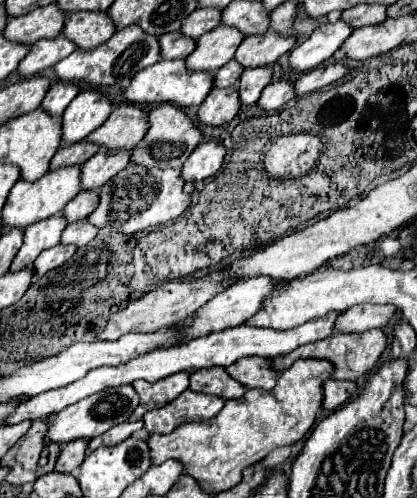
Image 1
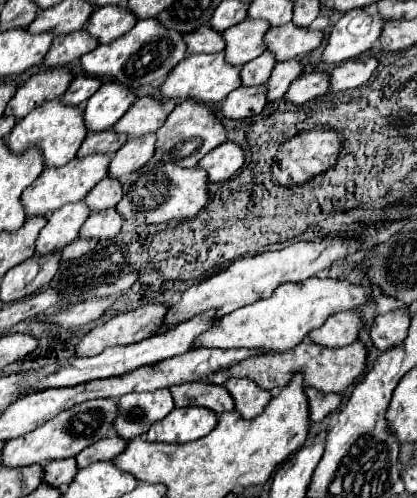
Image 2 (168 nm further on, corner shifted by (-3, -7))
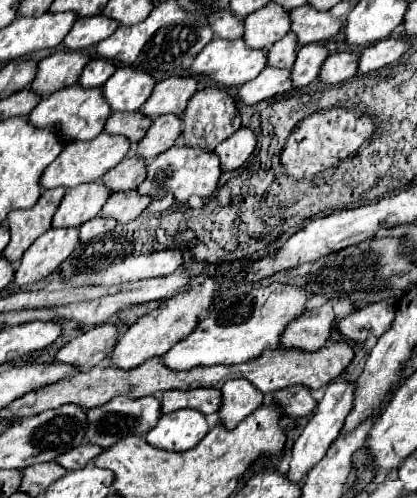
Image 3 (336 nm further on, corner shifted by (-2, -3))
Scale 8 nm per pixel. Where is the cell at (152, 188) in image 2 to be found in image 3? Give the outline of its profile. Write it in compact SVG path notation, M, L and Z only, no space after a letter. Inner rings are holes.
M174 145L168 151L160 153L156 159L148 161L146 165L146 179L138 185L136 191L142 191L142 195L150 195L150 199L162 199L166 195L174 197L174 203L186 203L192 195L198 195L200 199L208 199L218 185L220 179L220 161L214 153Z

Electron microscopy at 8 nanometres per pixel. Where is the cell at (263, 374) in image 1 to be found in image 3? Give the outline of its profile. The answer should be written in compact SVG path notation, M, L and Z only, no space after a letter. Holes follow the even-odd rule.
M232 379L230 383L224 383L222 407L218 411L220 421L228 429L234 429L238 423L242 423L250 413L254 413L262 405L262 399L264 399L262 391L246 383L246 379Z

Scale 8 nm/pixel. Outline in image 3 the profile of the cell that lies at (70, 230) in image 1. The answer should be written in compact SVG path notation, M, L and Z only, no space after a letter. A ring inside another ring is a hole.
M134 189L128 193L112 193L110 199L104 203L100 217L114 219L116 223L130 223L136 219L144 207L148 207L150 199L138 195Z

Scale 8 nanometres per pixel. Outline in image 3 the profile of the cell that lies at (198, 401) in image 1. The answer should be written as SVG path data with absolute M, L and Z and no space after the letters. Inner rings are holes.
M172 411L160 417L158 425L146 435L146 441L166 451L188 451L198 445L208 431L206 415L200 411Z

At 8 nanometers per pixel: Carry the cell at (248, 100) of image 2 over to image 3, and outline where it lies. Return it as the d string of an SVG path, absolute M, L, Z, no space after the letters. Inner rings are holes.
M264 67L264 71L238 87L238 101L244 105L258 105L264 99L270 99L274 95L280 95L288 91L290 85L290 69L274 69L274 67Z

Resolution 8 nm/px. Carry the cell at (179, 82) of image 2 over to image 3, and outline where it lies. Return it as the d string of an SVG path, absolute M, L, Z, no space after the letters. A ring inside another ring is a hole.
M212 39L194 59L192 77L206 75L220 87L240 87L258 77L266 67L266 51L256 51L244 45L242 39L226 41Z

